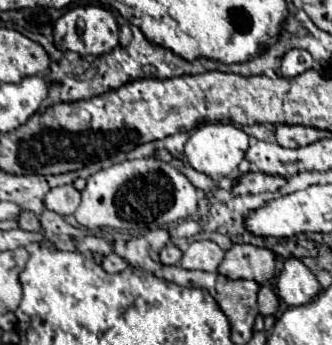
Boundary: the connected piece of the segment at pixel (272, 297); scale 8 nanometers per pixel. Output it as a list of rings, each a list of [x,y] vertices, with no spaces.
[[[267,283],[261,285],[259,297],[257,297],[257,305],[259,305],[259,313],[261,313],[263,317],[275,315],[277,307],[279,307],[279,299],[277,299],[277,295],[275,295],[275,291],[273,291],[271,285],[267,285]]]

